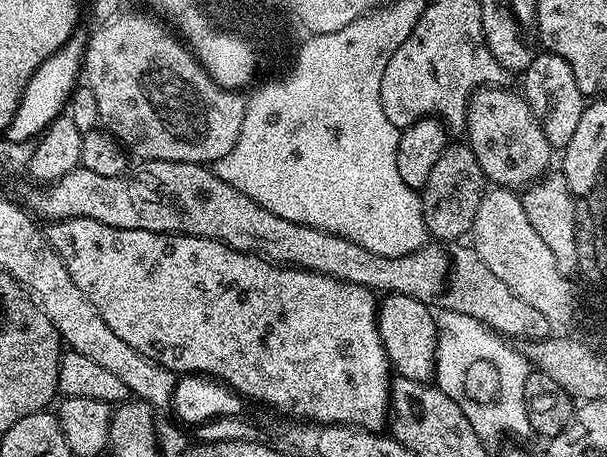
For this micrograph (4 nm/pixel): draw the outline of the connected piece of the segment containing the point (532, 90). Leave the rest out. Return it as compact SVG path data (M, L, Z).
M540 51L527 67L527 71L522 73L521 80L523 80L521 95L533 110L545 138L550 142L552 149L564 149L576 131L577 122L580 121L585 105L583 91L577 86L569 62L565 62L565 58L552 52Z

